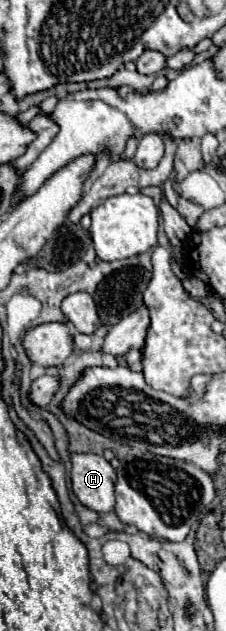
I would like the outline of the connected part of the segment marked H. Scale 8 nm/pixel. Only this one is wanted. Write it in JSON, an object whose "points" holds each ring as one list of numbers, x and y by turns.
{"points":[[72,454,72,490,78,500,96,512,114,510,116,470,98,454]]}

